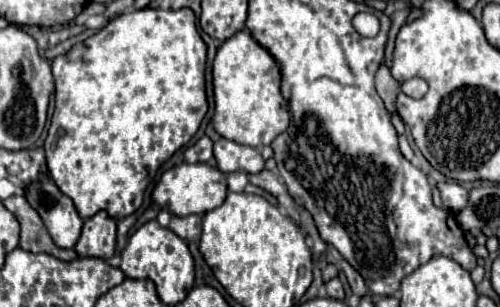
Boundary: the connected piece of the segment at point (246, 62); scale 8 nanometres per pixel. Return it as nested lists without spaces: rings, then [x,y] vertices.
[[[240,30],[224,42],[212,64],[214,74],[214,100],[216,110],[212,116],[214,130],[244,146],[268,146],[290,124],[288,104],[280,94],[280,70],[274,58],[248,34]]]

